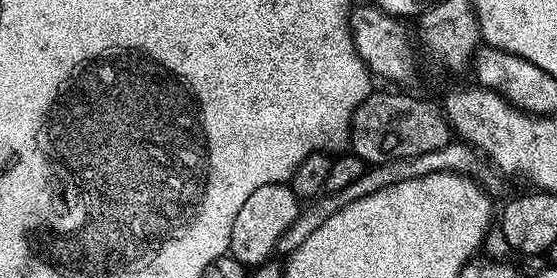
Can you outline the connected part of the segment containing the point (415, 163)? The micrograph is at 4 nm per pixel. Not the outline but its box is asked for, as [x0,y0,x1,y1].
[276,140,481,256]

